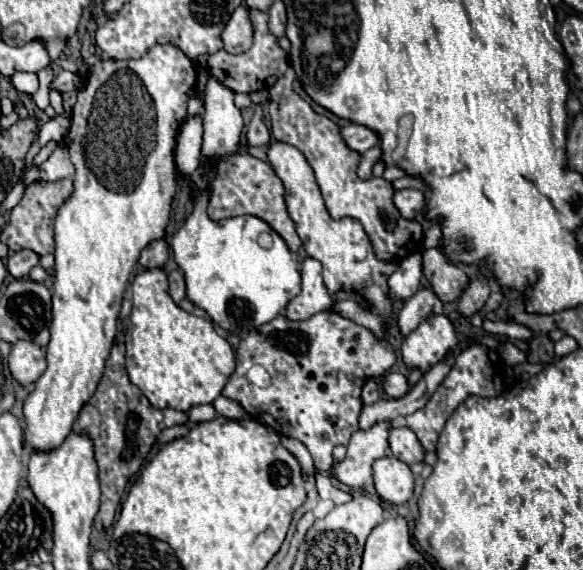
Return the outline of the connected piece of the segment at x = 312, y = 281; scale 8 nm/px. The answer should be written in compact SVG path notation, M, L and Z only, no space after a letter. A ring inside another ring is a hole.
M306 258L302 264L302 292L290 300L284 316L290 320L308 320L322 310L332 310L334 300L330 298L322 282L322 266L314 258Z

